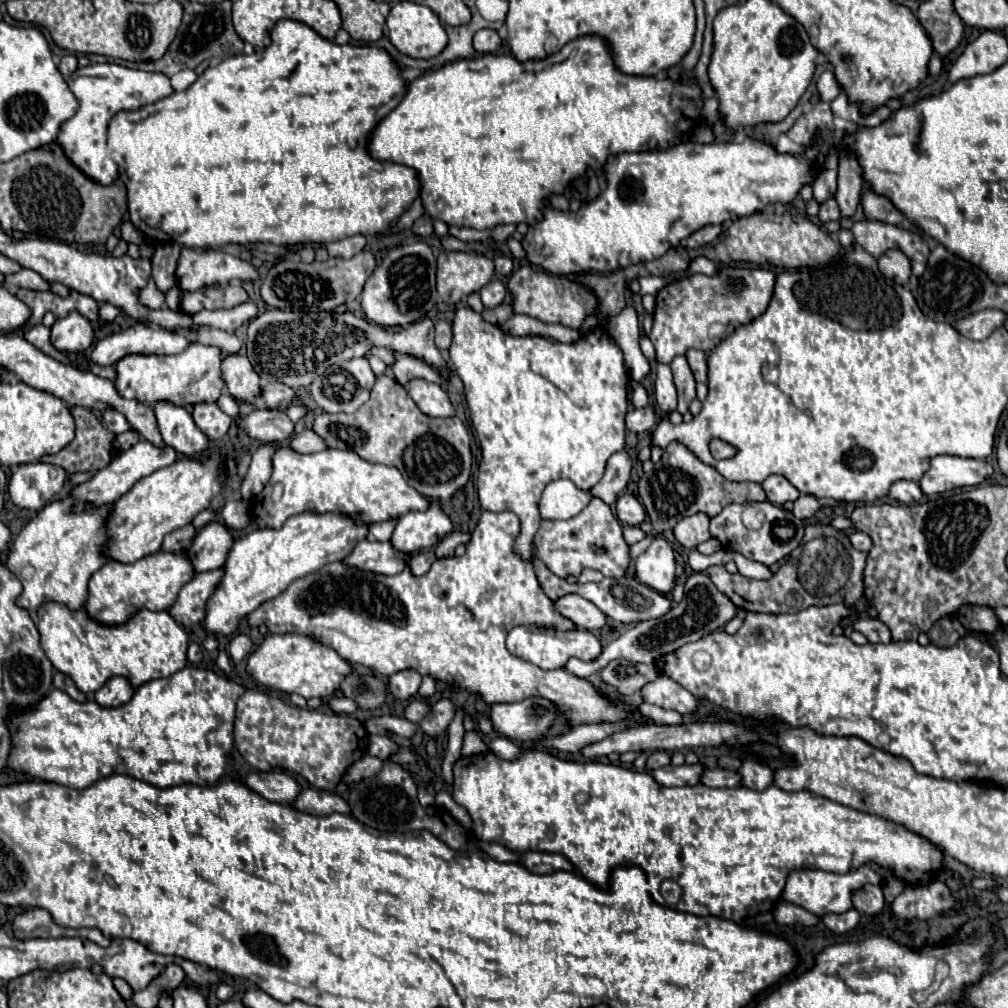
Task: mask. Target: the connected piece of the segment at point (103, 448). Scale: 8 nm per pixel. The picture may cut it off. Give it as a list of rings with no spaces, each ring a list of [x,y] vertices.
[[[74,407],[72,415],[76,421],[74,441],[60,453],[42,457],[42,461],[60,465],[70,475],[78,471],[96,471],[100,469],[100,463],[106,463],[112,457],[114,433],[110,433],[98,417],[84,407]]]

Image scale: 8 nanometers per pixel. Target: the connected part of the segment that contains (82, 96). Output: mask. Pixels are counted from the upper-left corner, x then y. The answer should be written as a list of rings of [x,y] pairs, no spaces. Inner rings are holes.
[[[98,63],[78,69],[70,79],[68,87],[78,99],[78,111],[68,119],[58,133],[58,143],[62,145],[66,157],[76,165],[86,177],[92,177],[98,185],[112,185],[118,179],[118,165],[108,157],[106,139],[108,123],[120,111],[134,111],[144,105],[156,103],[174,93],[170,79],[164,73],[146,73],[140,69],[122,67],[118,63]]]

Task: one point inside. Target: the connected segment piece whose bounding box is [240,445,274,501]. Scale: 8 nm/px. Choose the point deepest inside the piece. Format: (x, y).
(260, 468)

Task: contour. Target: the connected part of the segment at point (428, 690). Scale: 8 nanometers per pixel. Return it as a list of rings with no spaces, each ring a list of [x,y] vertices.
[[[424,675],[424,677],[422,677],[422,685],[420,685],[420,689],[418,689],[418,693],[420,693],[420,697],[424,697],[424,699],[428,699],[428,697],[432,697],[432,695],[436,693],[436,681],[434,681],[432,677],[428,677],[428,675]]]

